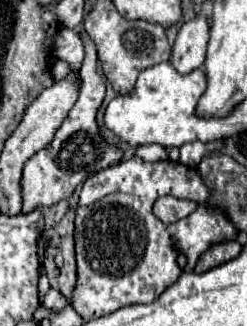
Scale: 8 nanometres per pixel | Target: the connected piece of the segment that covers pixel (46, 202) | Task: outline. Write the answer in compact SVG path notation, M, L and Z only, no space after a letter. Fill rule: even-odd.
M88 52L86 60L80 68L82 88L80 98L74 108L68 112L62 126L56 130L52 142L38 150L26 164L22 176L22 196L24 196L24 212L32 212L36 206L52 206L64 198L70 198L78 184L86 182L92 174L106 170L124 160L124 152L116 146L108 146L100 136L100 128L96 122L96 114L106 96L106 82L96 66L96 54Z

